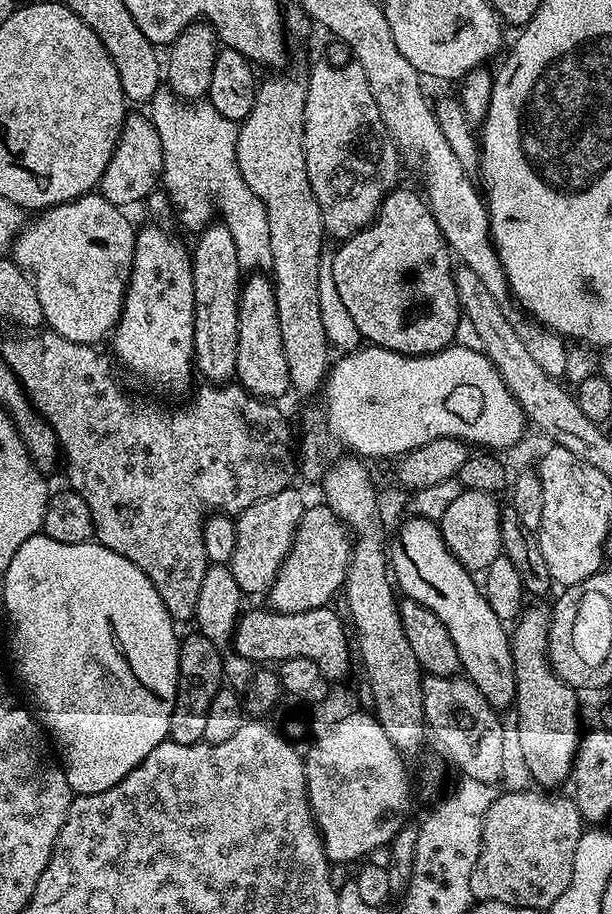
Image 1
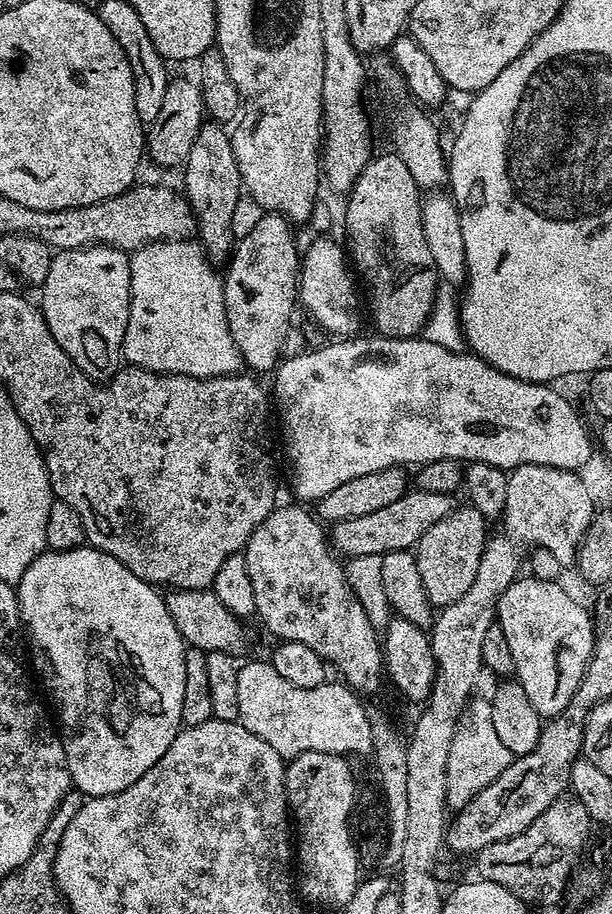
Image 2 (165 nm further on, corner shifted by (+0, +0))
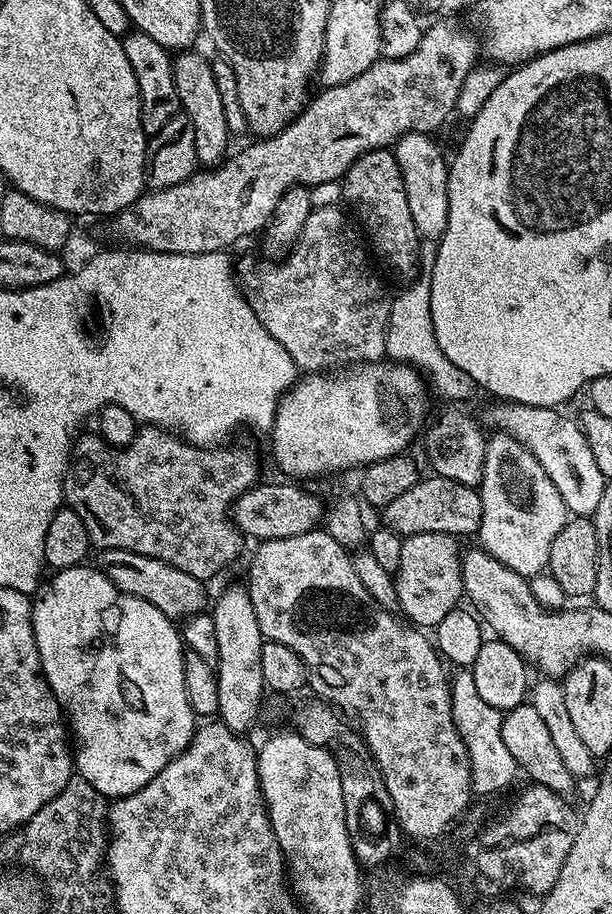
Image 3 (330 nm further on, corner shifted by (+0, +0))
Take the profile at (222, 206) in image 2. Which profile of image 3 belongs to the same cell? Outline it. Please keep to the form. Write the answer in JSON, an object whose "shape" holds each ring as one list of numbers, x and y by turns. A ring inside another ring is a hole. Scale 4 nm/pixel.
{"shape":[[180,50,175,53,172,61,174,86,180,103,179,111,188,116,194,126,194,150,197,161,204,166,215,166,225,159,229,151,230,133,226,126,226,110,222,107,222,97,218,95,218,85,214,83,212,60,196,51]]}

